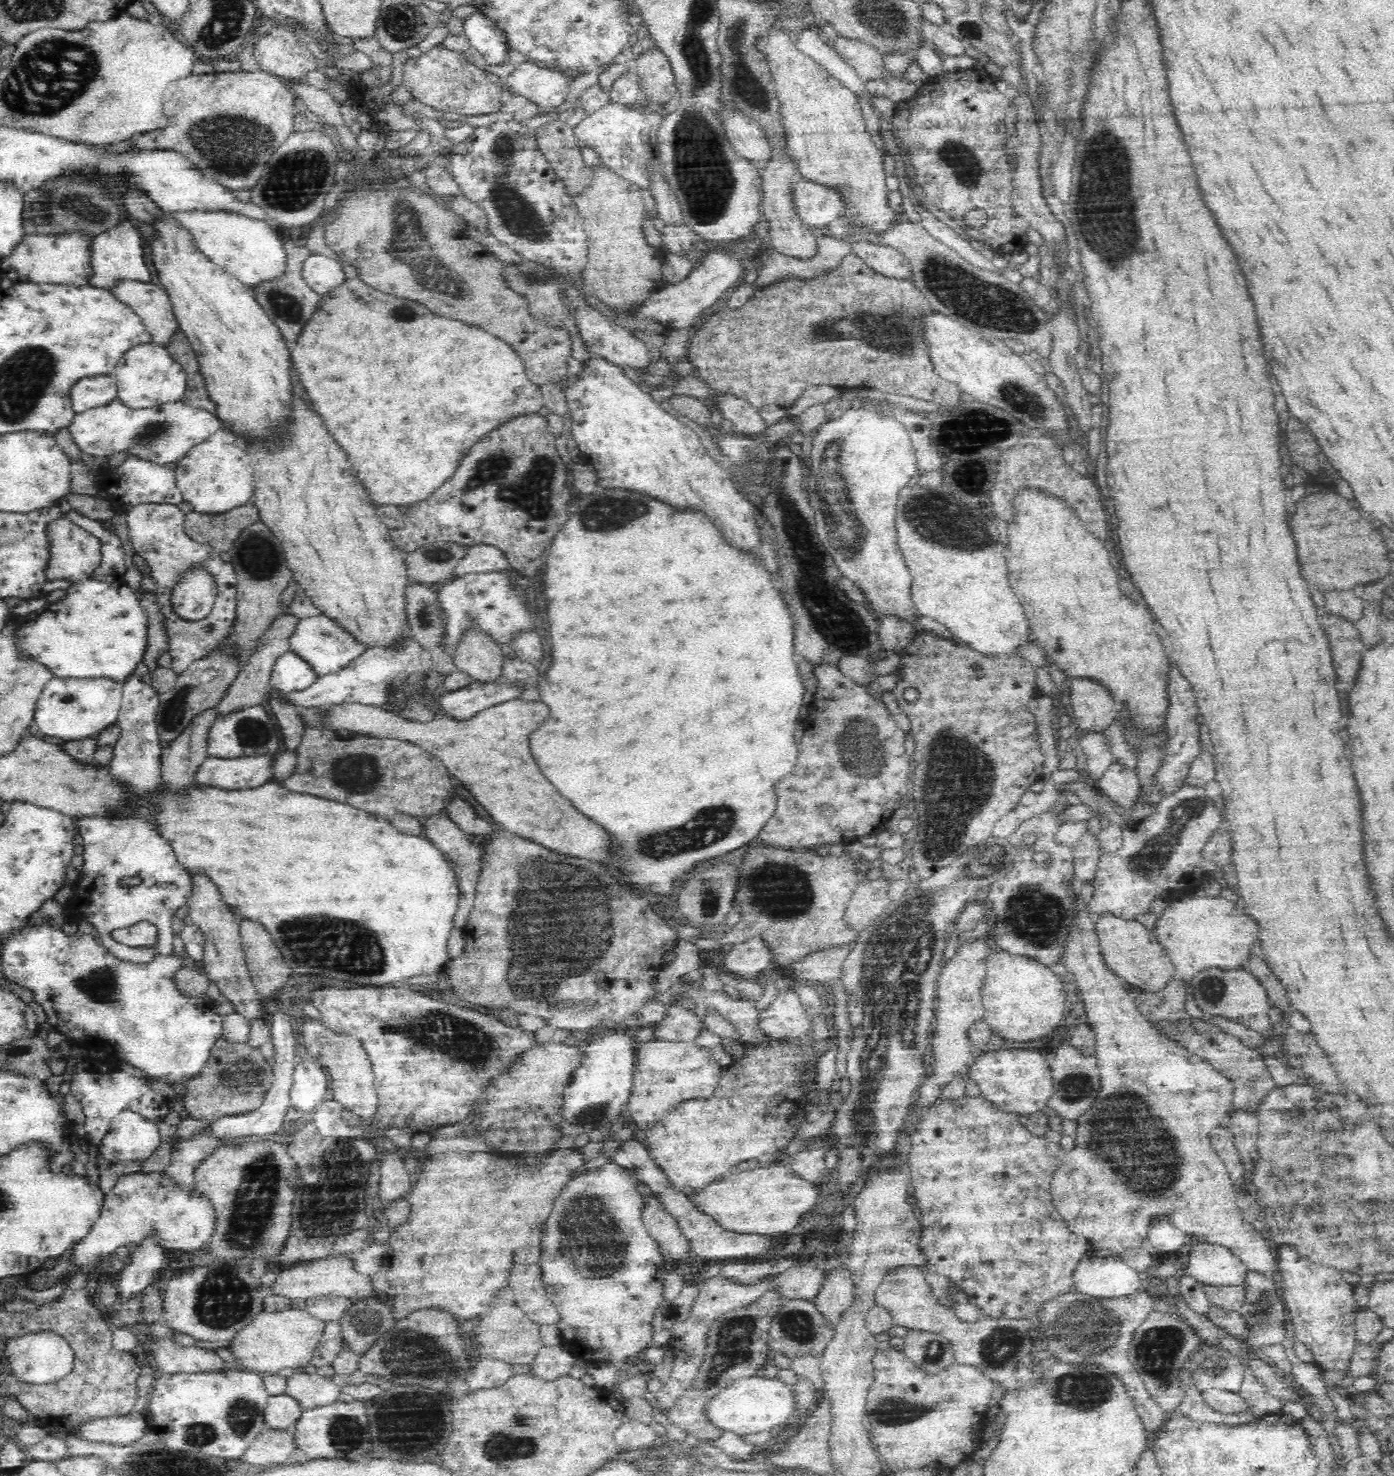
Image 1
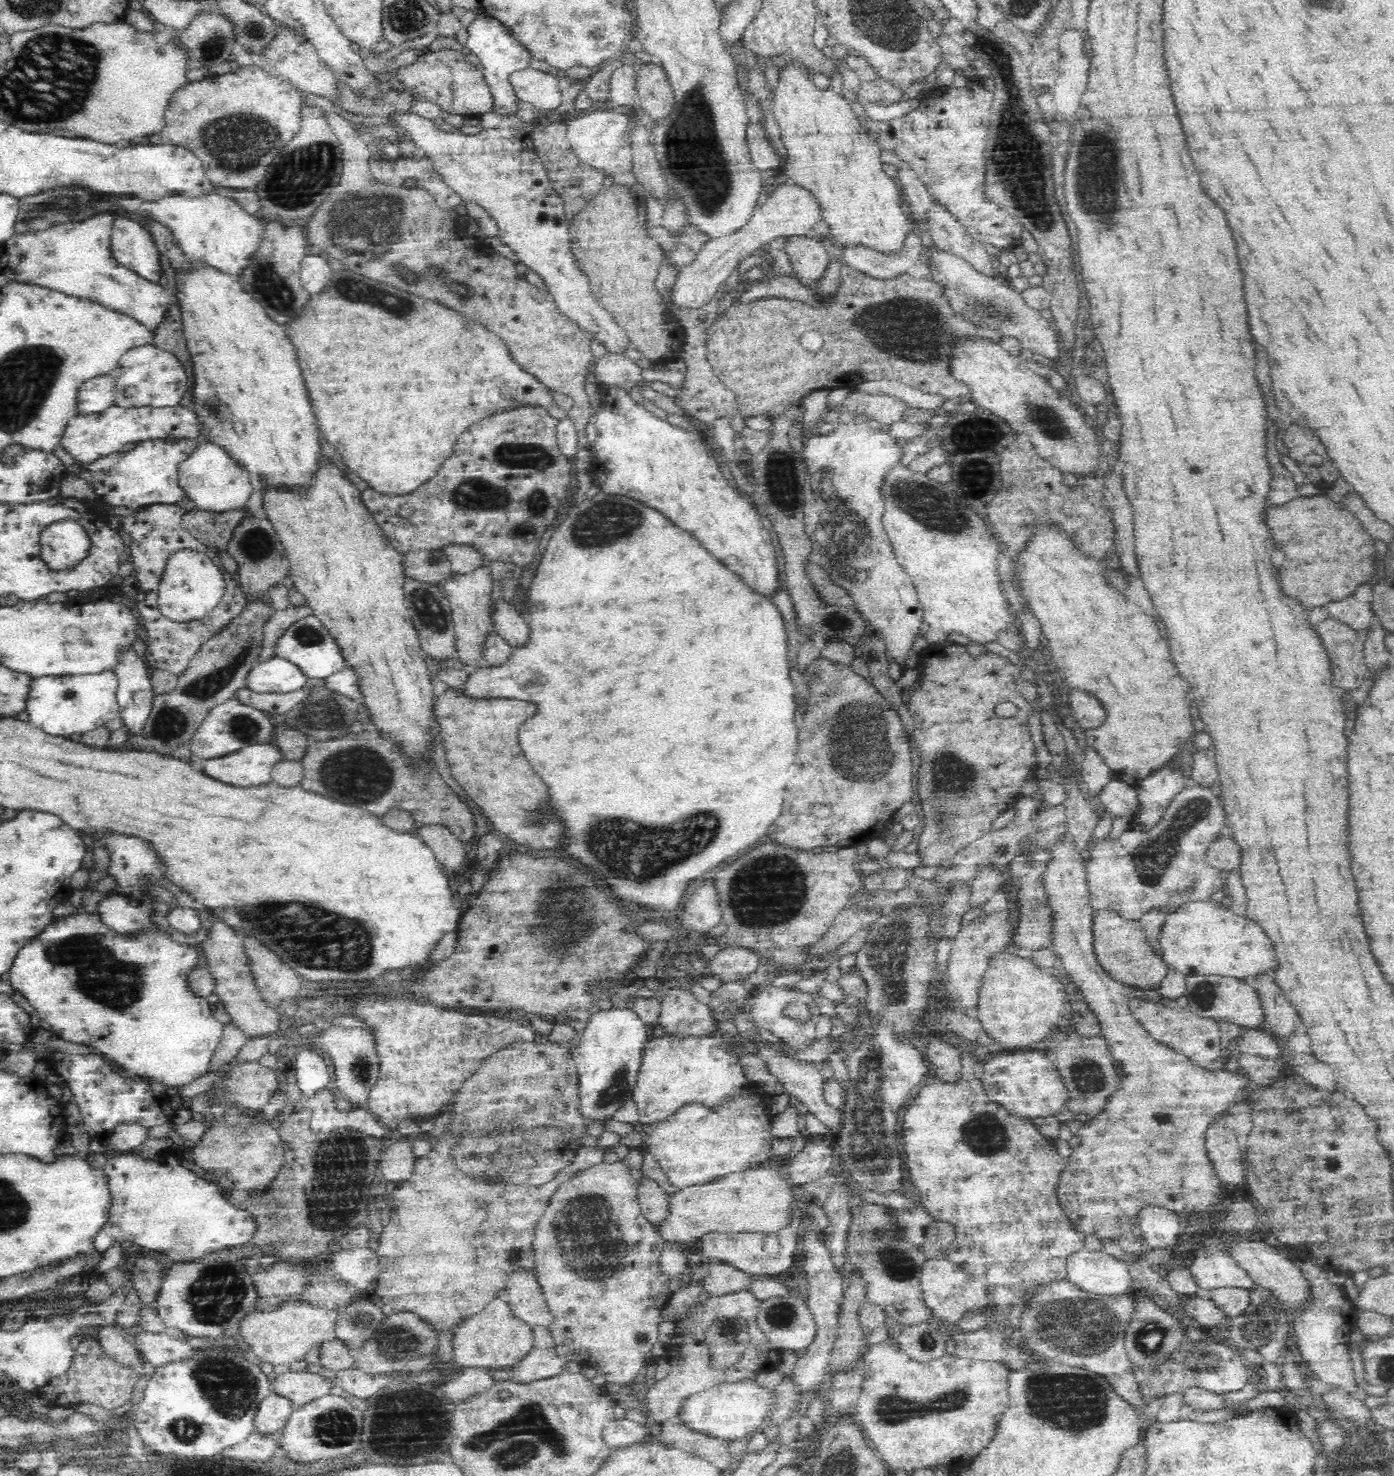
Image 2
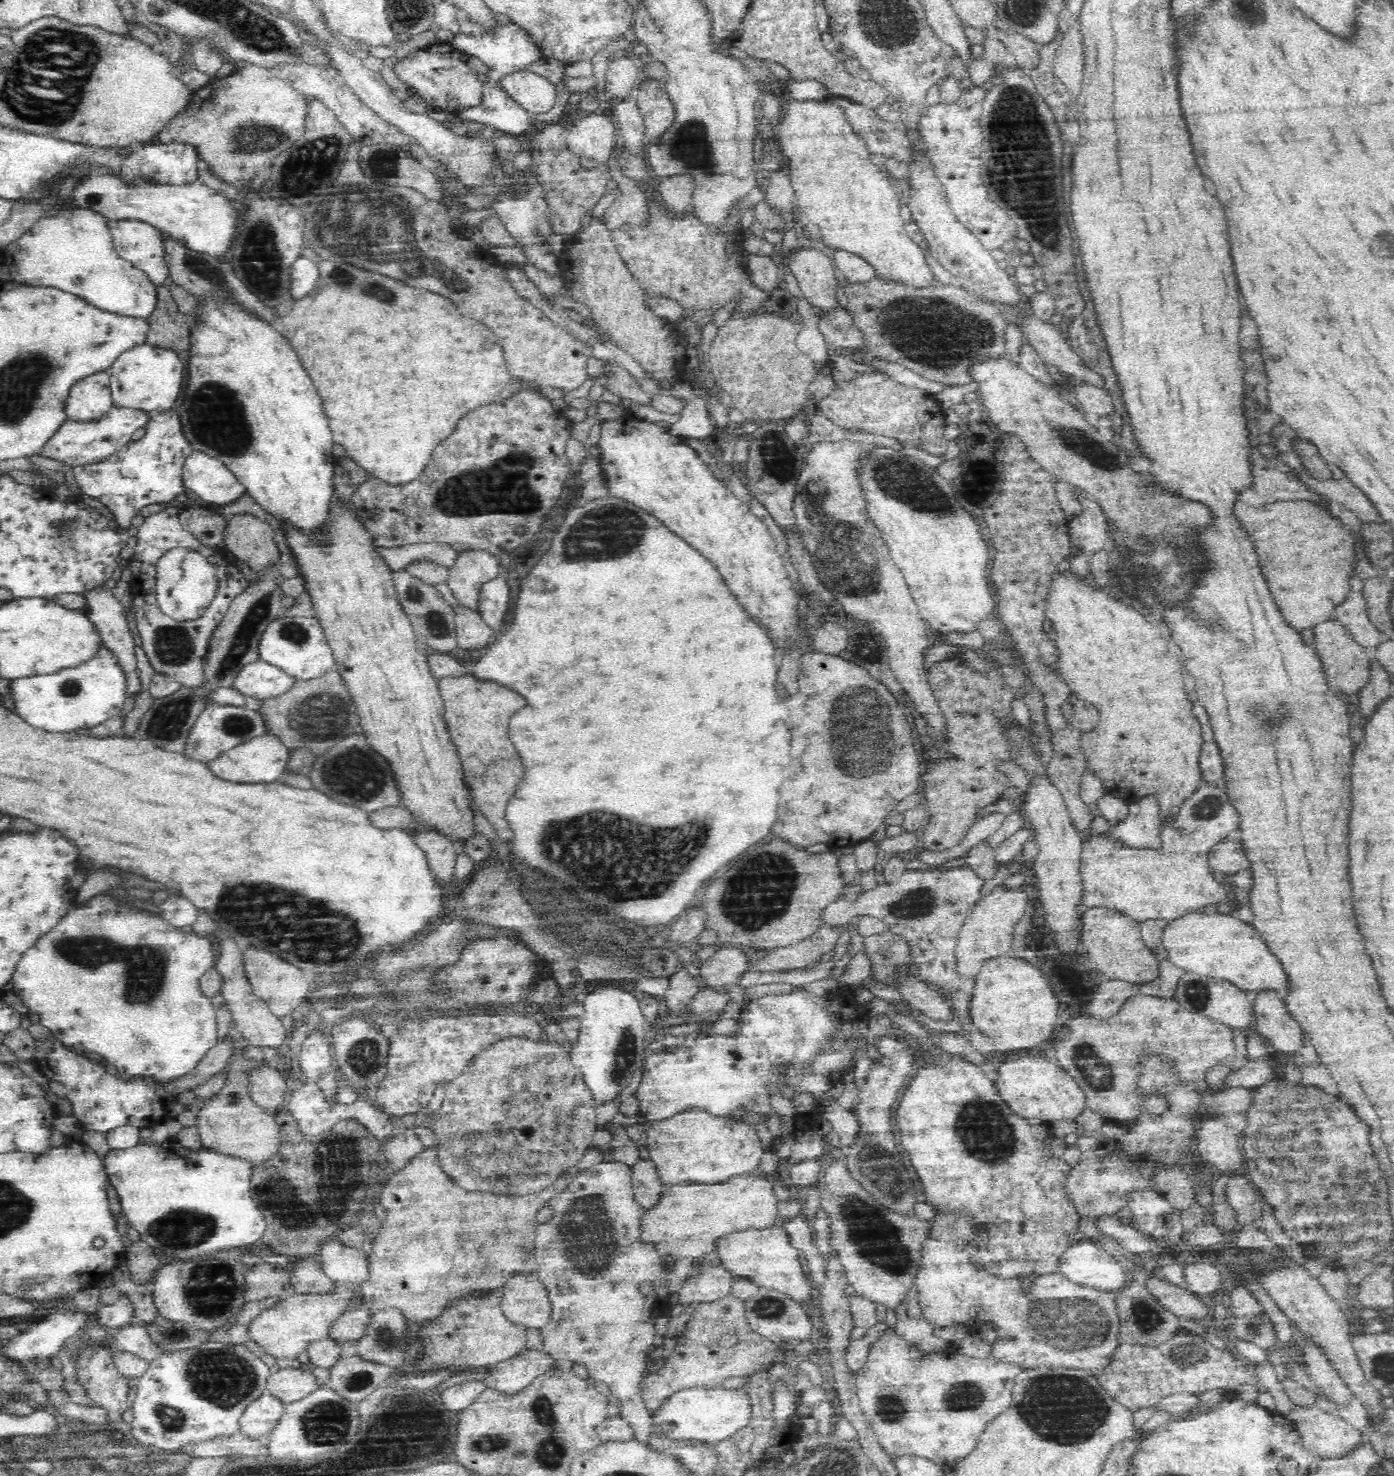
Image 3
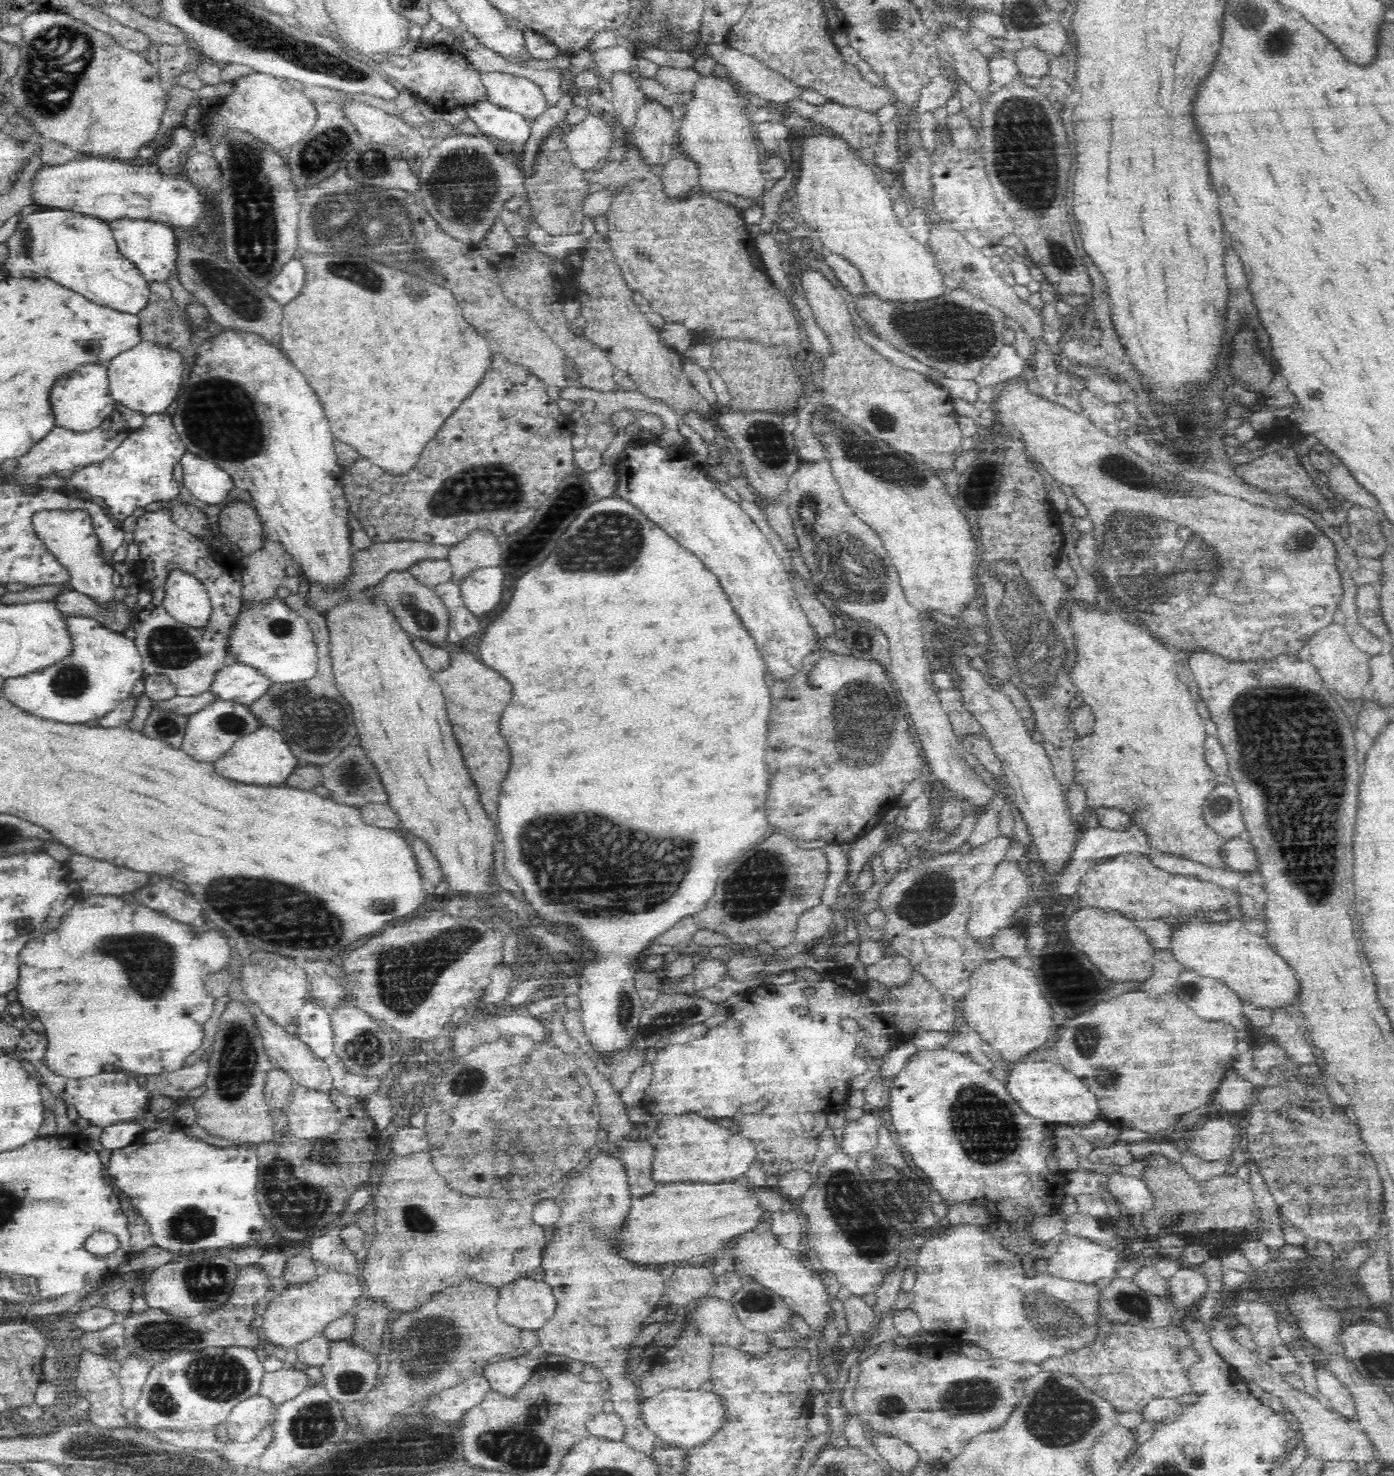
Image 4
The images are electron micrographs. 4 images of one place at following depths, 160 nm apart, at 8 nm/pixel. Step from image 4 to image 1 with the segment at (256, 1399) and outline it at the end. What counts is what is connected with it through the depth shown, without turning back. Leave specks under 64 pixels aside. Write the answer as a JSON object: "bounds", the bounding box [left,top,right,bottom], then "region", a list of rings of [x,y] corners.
{"bounds":[264,1393,302,1429],"region":[[[286,1393],[271,1396],[264,1409],[266,1429],[288,1429],[294,1426],[302,1410],[299,1402]]]}

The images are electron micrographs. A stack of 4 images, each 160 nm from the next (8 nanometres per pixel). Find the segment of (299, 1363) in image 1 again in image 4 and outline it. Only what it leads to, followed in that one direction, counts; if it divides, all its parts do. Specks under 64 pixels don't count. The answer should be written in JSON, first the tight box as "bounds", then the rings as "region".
{"bounds":[260,1269,365,1350],"region":[[[328,1269],[314,1280],[288,1285],[287,1288],[269,1302],[263,1313],[260,1332],[265,1341],[286,1350],[293,1349],[298,1343],[322,1334],[327,1324],[353,1312],[358,1304],[356,1299],[365,1296],[364,1285],[358,1274]]]}

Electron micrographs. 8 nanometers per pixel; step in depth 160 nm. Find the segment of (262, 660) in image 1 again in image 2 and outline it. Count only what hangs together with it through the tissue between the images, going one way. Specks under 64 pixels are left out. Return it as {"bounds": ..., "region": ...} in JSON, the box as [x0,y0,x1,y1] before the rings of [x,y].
{"bounds":[260,605,313,661],"region":[[[290,605],[288,609],[274,612],[272,618],[264,626],[264,642],[262,642],[262,652],[260,661],[268,660],[273,656],[273,646],[275,640],[297,620],[302,620],[313,615],[313,611],[308,605]]]}

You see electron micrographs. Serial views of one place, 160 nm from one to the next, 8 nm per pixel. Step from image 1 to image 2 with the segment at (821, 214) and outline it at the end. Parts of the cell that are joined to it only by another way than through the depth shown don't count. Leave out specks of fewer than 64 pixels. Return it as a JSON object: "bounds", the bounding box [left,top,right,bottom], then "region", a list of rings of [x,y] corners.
{"bounds":[672,183,820,308],"region":[[[776,183],[771,195],[753,210],[748,222],[732,235],[710,239],[698,252],[692,264],[678,271],[677,280],[672,288],[672,304],[678,308],[702,308],[714,298],[716,291],[736,270],[741,260],[754,255],[760,248],[779,236],[812,235],[814,225],[820,222],[820,209],[814,196],[797,184],[786,186]]]}

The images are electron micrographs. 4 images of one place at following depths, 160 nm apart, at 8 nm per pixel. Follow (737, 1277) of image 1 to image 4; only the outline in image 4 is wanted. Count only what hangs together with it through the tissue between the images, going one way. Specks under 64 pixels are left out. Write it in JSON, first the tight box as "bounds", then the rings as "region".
{"bounds":[663,1263,716,1308],"region":[[[687,1263],[677,1264],[672,1276],[665,1279],[663,1304],[685,1308],[692,1300],[700,1300],[711,1294],[715,1278],[716,1274],[710,1264],[702,1267]]]}

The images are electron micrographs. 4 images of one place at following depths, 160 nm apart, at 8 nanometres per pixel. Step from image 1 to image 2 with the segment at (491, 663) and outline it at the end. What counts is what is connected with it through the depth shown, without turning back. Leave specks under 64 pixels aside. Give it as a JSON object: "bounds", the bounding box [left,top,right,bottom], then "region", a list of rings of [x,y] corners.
{"bounds":[440,564,494,669],"region":[[[488,564],[479,566],[470,572],[456,573],[440,584],[447,595],[456,631],[456,650],[460,662],[465,668],[472,669],[485,666],[481,660],[482,644],[488,632],[494,632],[491,621],[491,604],[493,602],[494,577]]]}

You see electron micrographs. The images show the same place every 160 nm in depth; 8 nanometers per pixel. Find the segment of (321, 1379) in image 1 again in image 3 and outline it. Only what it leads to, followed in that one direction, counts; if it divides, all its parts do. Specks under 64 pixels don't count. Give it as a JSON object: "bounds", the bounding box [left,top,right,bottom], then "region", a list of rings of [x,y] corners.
{"bounds":[265,1368,318,1404],"region":[[[305,1368],[279,1369],[267,1378],[265,1392],[279,1398],[283,1404],[301,1399],[318,1388],[316,1377]]]}

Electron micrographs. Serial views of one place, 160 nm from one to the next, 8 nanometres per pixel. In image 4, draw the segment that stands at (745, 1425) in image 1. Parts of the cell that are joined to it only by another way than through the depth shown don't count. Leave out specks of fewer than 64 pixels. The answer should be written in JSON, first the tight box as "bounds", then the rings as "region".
{"bounds":[639,1388,722,1450],"region":[[[669,1388],[656,1396],[639,1401],[639,1412],[646,1428],[660,1440],[660,1445],[686,1450],[706,1443],[722,1424],[722,1408],[719,1398],[712,1392],[700,1392],[681,1388]]]}

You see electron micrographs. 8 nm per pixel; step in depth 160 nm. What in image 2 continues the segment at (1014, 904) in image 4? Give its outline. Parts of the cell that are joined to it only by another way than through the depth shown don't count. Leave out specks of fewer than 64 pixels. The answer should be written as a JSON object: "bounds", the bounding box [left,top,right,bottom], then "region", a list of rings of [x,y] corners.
{"bounds":[944,904,1016,1008],"region":[[[1010,904],[1012,908],[1004,908],[1004,910],[998,910],[998,912],[990,912],[986,916],[978,916],[974,918],[968,926],[961,928],[960,932],[956,935],[954,942],[952,943],[952,949],[950,957],[948,959],[948,968],[946,973],[946,980],[944,981],[945,990],[950,995],[946,1000],[952,1007],[960,1008],[974,1008],[978,1002],[978,994],[982,982],[980,978],[984,977],[984,972],[990,964],[990,956],[992,954],[998,954],[998,952],[1005,952],[1012,950],[1010,946],[1013,946],[1013,936],[1016,926],[1012,925],[1012,914],[1014,914],[1014,904]]]}

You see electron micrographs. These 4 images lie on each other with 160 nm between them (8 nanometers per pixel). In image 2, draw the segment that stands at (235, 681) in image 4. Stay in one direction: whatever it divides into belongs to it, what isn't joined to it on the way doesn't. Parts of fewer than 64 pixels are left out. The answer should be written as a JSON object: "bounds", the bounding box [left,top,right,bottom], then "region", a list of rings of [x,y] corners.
{"bounds":[245,656,306,694],"region":[[[272,656],[261,660],[248,671],[245,686],[258,694],[286,694],[304,688],[306,679],[295,664]]]}

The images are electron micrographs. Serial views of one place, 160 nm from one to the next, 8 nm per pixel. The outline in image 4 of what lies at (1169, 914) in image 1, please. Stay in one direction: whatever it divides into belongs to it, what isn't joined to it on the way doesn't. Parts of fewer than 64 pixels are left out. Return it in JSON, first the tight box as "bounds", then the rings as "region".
{"bounds":[1170,916,1302,1013],"region":[[[1234,916],[1227,922],[1196,919],[1174,927],[1170,948],[1185,970],[1217,979],[1232,989],[1243,1002],[1274,1013],[1292,1006],[1302,990],[1294,968],[1290,968],[1280,956],[1274,956],[1274,950],[1262,936],[1244,928],[1242,916]]]}

